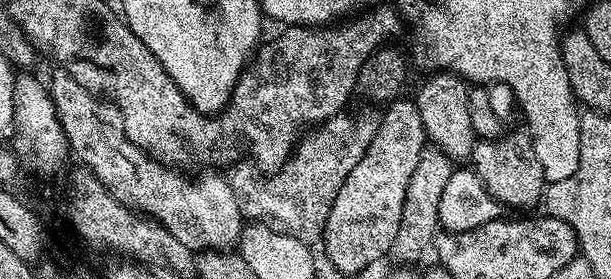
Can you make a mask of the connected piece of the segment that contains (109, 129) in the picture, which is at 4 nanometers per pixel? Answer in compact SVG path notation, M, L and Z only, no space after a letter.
M61 71L48 81L50 98L58 111L68 149L113 197L163 225L184 247L195 251L230 251L241 242L244 218L229 180L206 173L195 181L154 160L126 137L120 111L109 99L89 93L72 75Z

